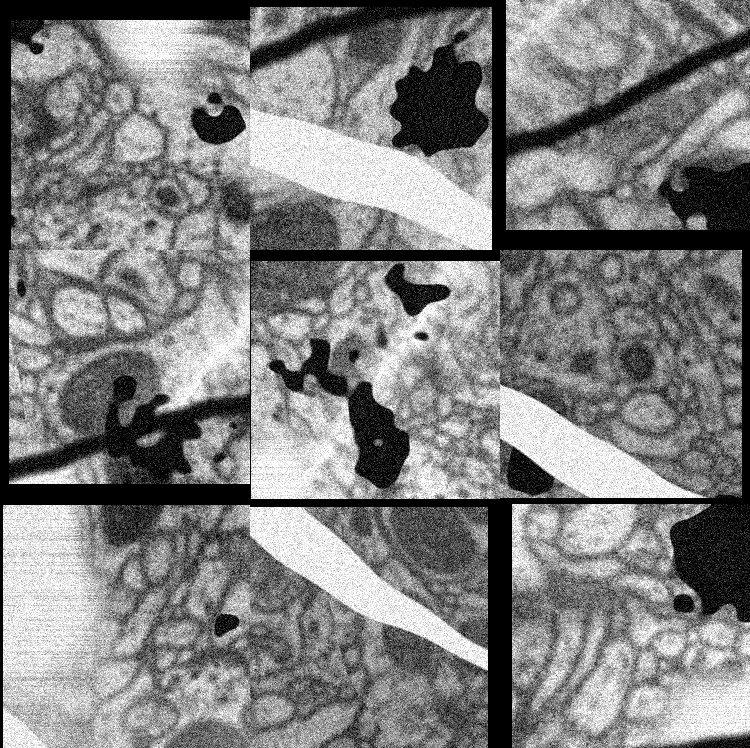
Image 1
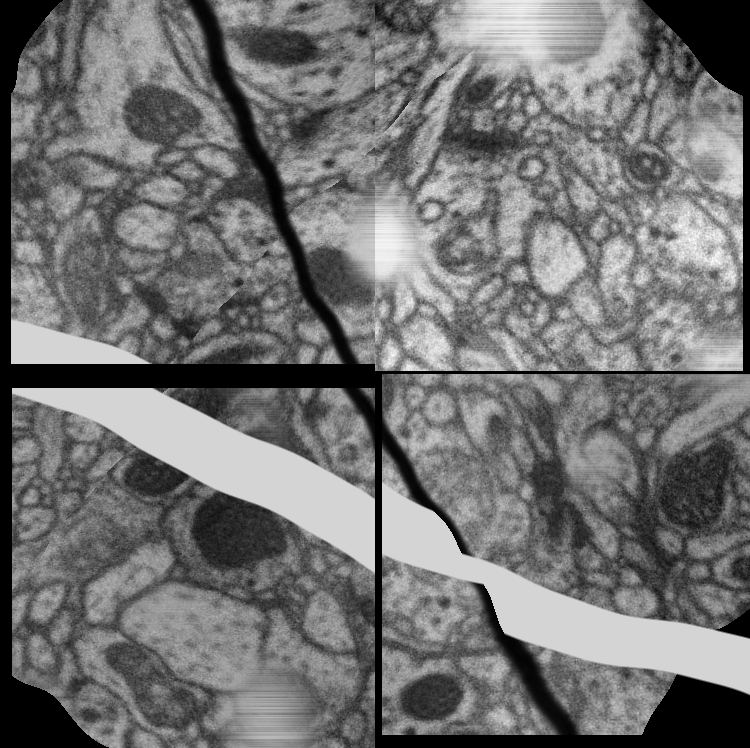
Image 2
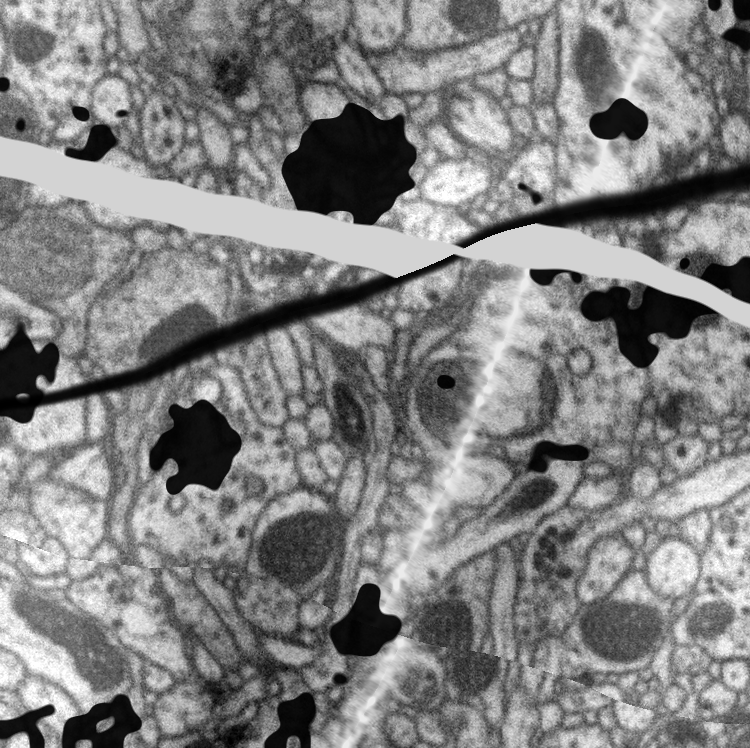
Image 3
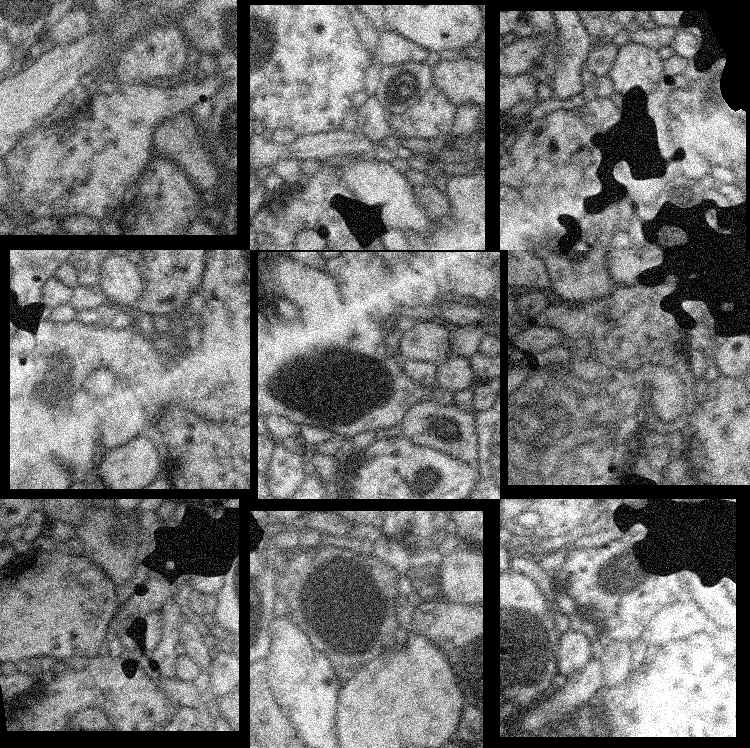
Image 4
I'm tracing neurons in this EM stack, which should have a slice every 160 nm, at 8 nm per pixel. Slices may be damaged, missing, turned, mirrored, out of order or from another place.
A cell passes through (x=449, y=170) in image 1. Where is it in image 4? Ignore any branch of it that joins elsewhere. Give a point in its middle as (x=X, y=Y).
(x=467, y=577)

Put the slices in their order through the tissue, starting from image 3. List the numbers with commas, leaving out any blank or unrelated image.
3, 2, 4, 1

